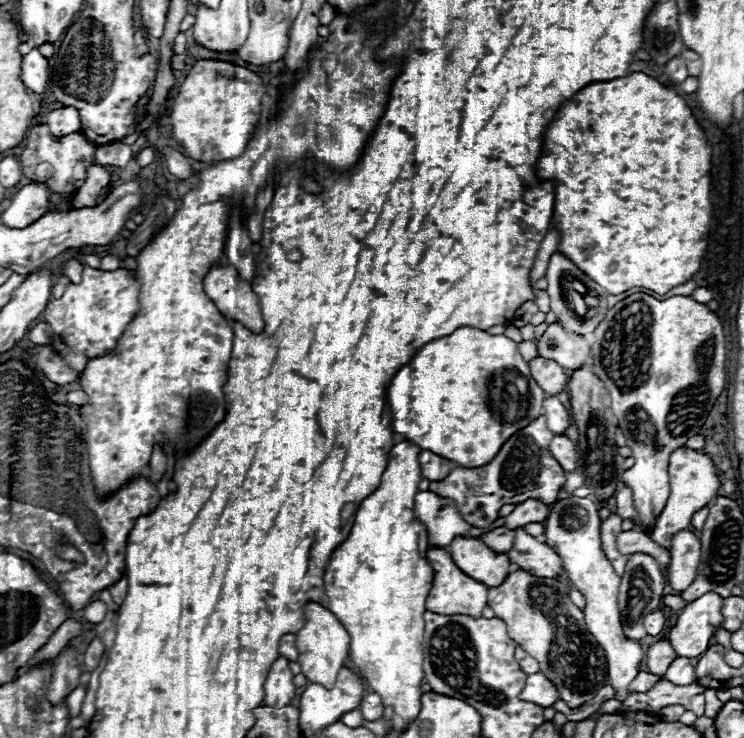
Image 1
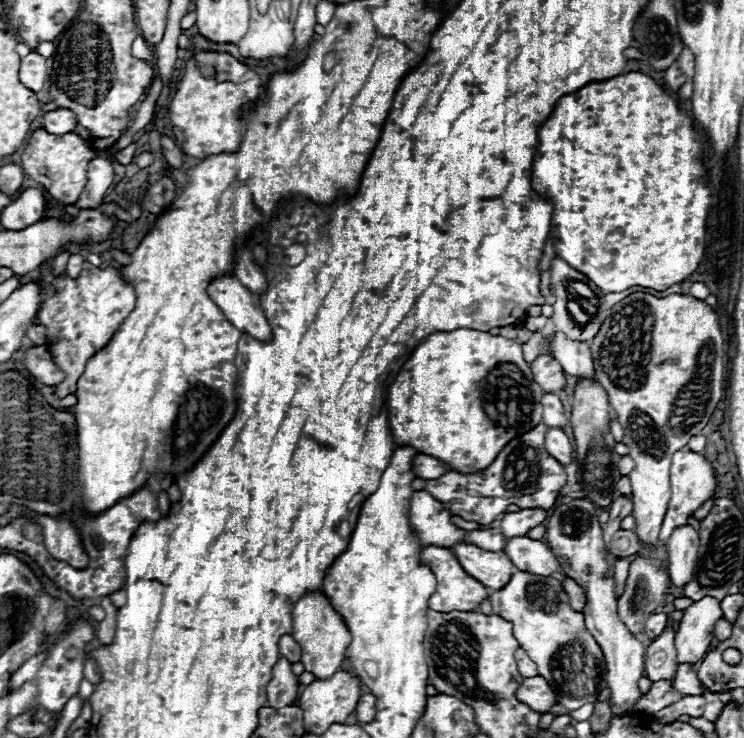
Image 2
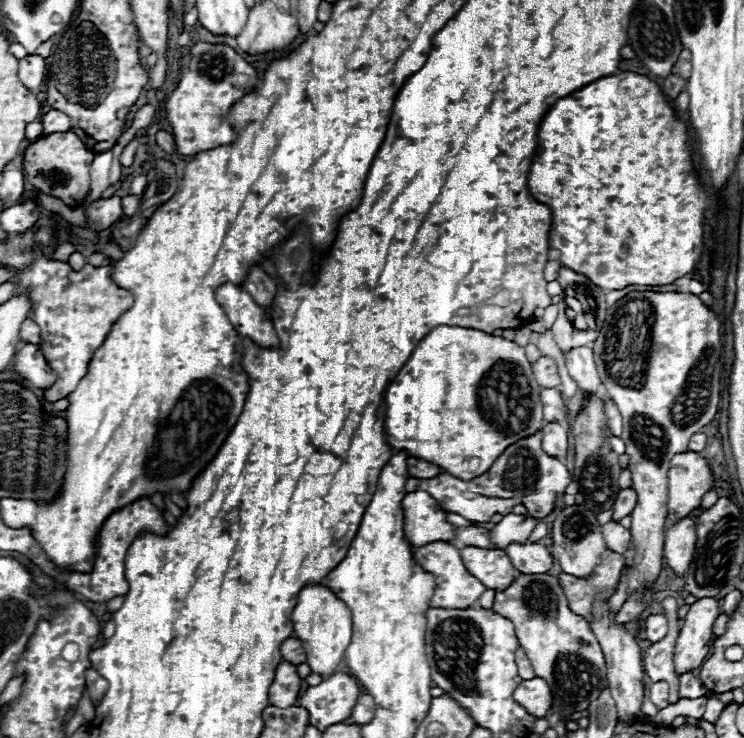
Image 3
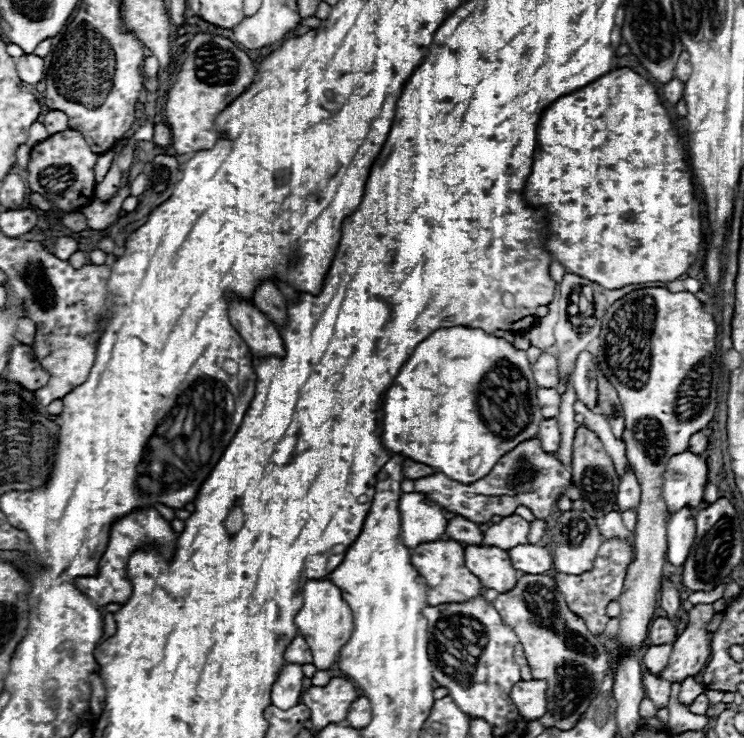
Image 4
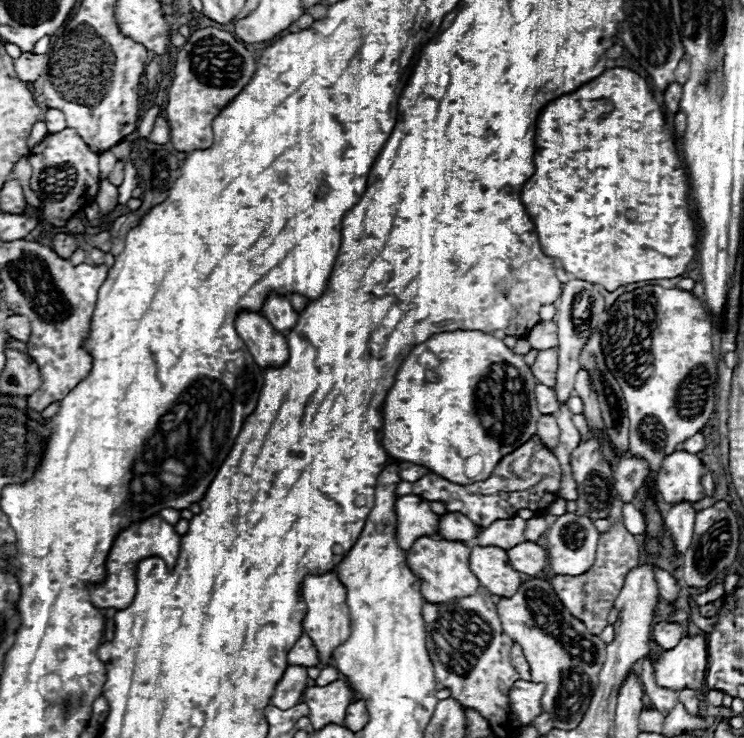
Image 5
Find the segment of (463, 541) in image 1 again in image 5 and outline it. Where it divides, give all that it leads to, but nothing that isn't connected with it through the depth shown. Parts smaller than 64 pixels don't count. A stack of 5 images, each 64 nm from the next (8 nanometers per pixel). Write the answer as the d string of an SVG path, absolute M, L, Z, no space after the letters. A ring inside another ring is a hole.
M474 546L470 554L470 570L490 594L510 598L522 584L520 572L510 566L508 554L502 548Z

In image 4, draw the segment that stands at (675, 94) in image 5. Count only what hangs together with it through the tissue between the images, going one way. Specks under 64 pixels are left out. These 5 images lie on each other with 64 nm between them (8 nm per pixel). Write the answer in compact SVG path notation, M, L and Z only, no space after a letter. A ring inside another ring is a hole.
M672 78L668 84L664 84L664 86L660 88L660 94L662 94L662 98L664 98L668 104L676 106L676 104L680 102L680 98L682 98L682 90L684 90L684 84L682 84L680 80Z

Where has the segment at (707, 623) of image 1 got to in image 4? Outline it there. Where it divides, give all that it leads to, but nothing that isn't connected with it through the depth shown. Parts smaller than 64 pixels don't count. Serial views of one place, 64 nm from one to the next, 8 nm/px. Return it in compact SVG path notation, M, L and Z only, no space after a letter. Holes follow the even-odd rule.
M696 604L690 610L690 624L678 636L672 646L668 666L660 678L672 682L682 682L686 678L696 678L708 662L710 656L710 636L706 632L706 622L714 616L712 604Z

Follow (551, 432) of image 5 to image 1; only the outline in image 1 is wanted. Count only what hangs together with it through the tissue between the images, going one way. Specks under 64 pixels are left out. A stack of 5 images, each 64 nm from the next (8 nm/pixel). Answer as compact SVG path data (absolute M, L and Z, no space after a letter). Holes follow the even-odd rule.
M556 434L556 436L550 440L550 454L562 464L562 468L566 468L566 472L578 468L580 452L578 452L576 444L574 444L568 436Z

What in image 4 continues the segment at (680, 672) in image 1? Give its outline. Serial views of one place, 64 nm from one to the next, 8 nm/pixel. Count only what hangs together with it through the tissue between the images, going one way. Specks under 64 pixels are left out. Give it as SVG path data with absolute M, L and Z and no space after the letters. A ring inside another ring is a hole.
M688 678L688 680L684 680L684 682L682 682L682 688L680 688L678 698L680 698L680 702L682 702L682 704L692 704L692 702L696 700L696 696L700 696L702 692L704 692L702 684L698 684L696 680Z

